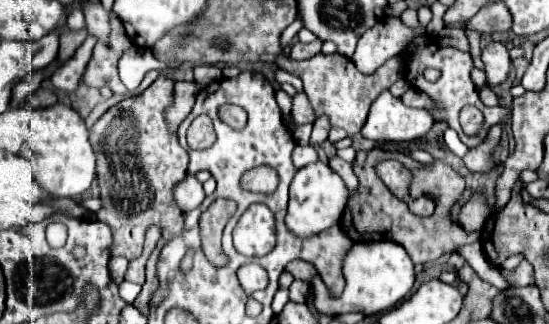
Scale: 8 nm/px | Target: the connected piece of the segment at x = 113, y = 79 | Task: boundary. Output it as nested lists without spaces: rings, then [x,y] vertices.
[[[112,17],[112,33],[110,33],[110,43],[102,45],[96,43],[94,55],[84,71],[82,81],[88,87],[110,87],[114,93],[124,93],[126,87],[120,81],[116,65],[122,53],[130,47],[130,39],[126,37],[126,31],[120,23],[118,17]]]

